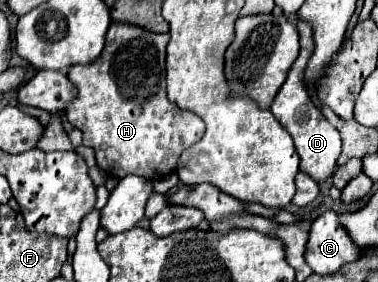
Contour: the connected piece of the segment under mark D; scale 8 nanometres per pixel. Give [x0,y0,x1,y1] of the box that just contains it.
[271,21,341,183]

